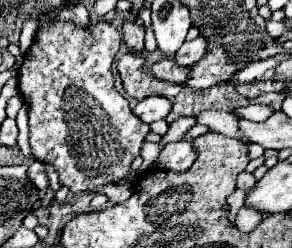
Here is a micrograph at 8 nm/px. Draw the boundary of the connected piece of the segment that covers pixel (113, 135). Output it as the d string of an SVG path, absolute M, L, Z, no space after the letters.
M40 17L40 29L36 31L34 35L34 41L24 57L24 63L22 63L22 69L18 73L18 79L20 79L20 93L24 97L30 99L30 151L32 151L32 157L36 161L42 161L42 163L48 163L52 165L56 171L58 171L58 177L60 177L60 183L64 187L68 187L72 193L94 193L96 189L104 187L104 185L110 185L110 183L118 183L120 179L132 179L132 161L140 155L142 151L142 145L144 145L144 137L146 133L150 131L146 123L142 123L134 113L132 109L128 107L128 101L114 89L114 77L112 77L112 71L110 71L110 65L118 53L118 47L120 47L120 33L116 31L116 27L104 19L100 21L92 21L86 29L84 27L78 27L76 23L62 23L62 21L56 21L54 17Z

